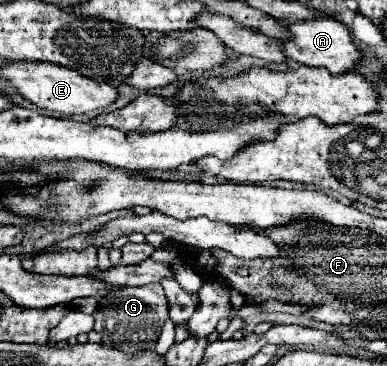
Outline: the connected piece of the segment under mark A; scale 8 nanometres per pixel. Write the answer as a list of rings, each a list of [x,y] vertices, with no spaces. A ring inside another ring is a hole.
[[[315,17],[311,21],[287,23],[287,29],[291,33],[291,39],[281,41],[281,49],[287,59],[297,61],[301,65],[327,67],[333,75],[339,75],[339,73],[349,71],[357,63],[357,59],[361,57],[347,27],[339,21],[335,21],[333,17]]]

